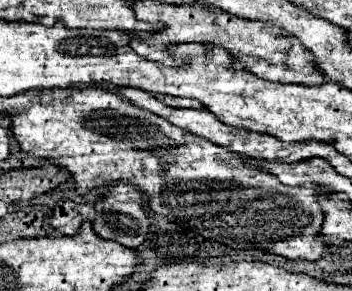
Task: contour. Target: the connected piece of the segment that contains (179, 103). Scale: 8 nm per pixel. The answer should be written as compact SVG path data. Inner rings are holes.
M153 93L153 97L157 97L159 101L163 101L169 107L179 107L179 109L201 109L201 103L195 99L181 99L181 97L167 97L167 95L157 95Z

